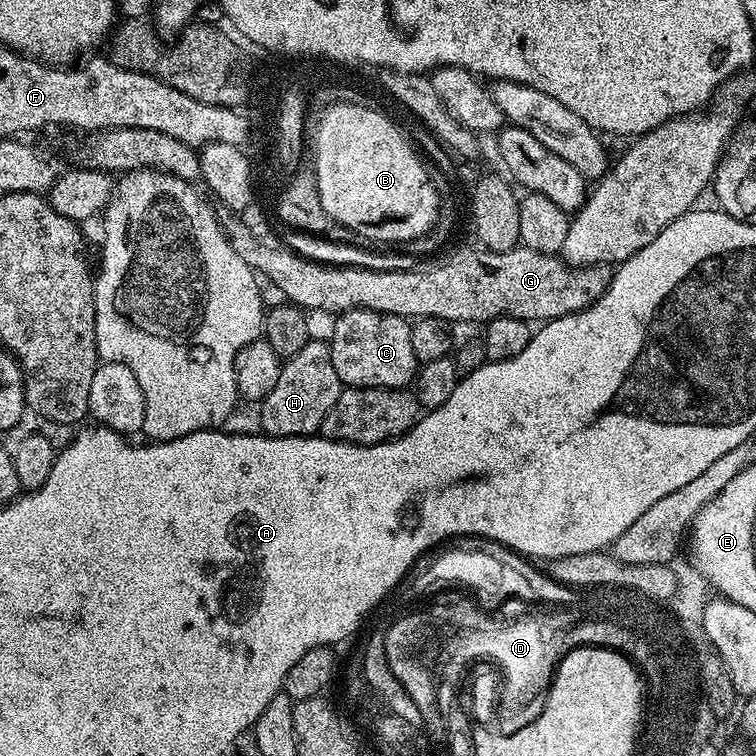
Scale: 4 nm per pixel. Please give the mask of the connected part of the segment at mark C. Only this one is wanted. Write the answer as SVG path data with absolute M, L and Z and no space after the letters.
M352 308L335 317L330 358L341 385L350 388L408 388L416 379L418 361L410 343L412 325L405 317Z

